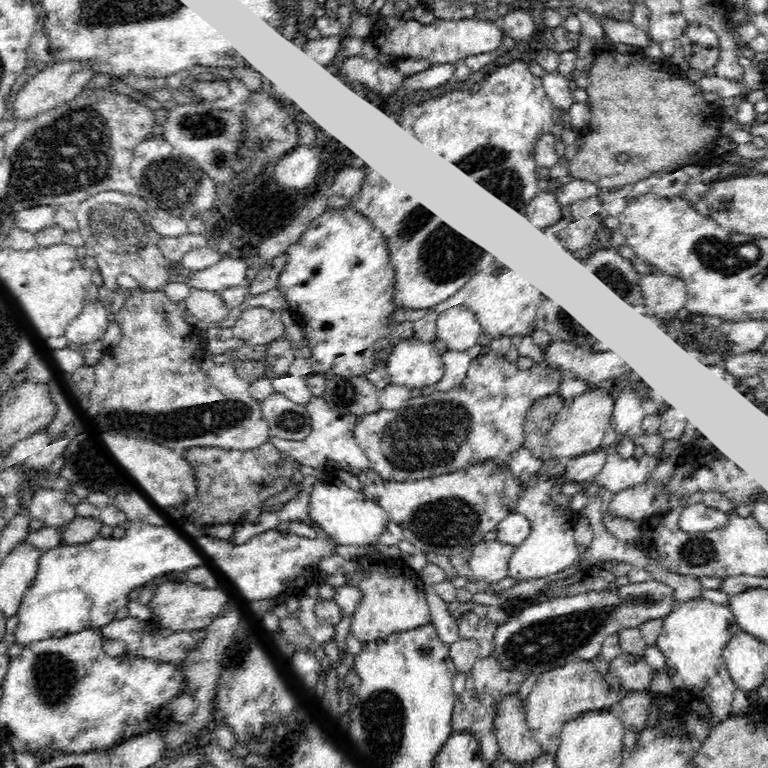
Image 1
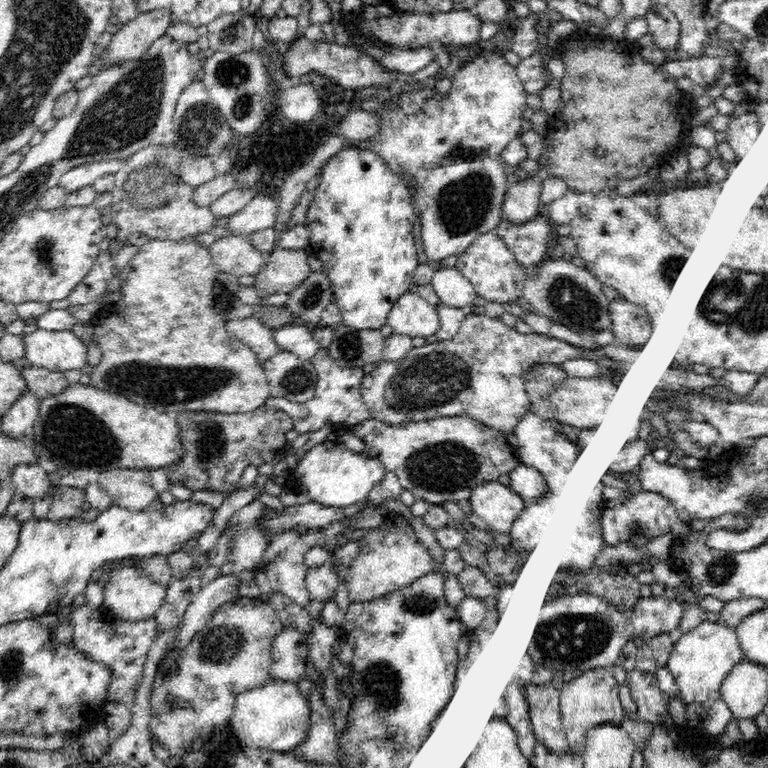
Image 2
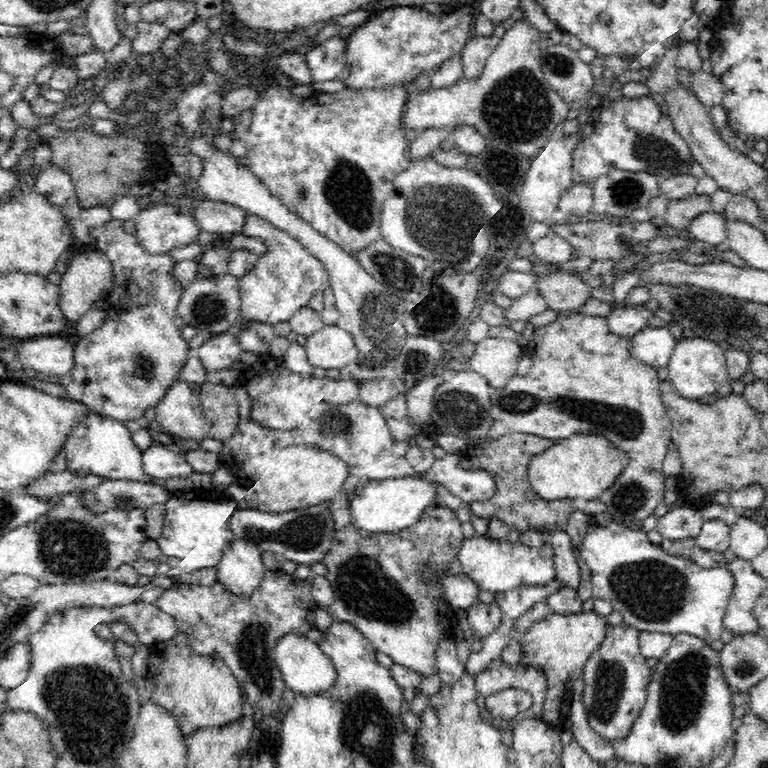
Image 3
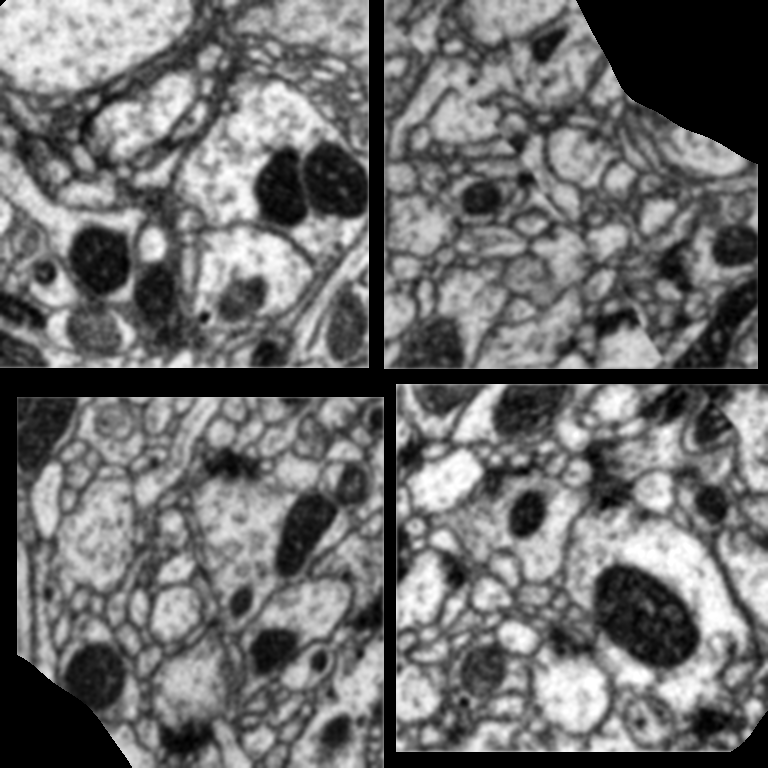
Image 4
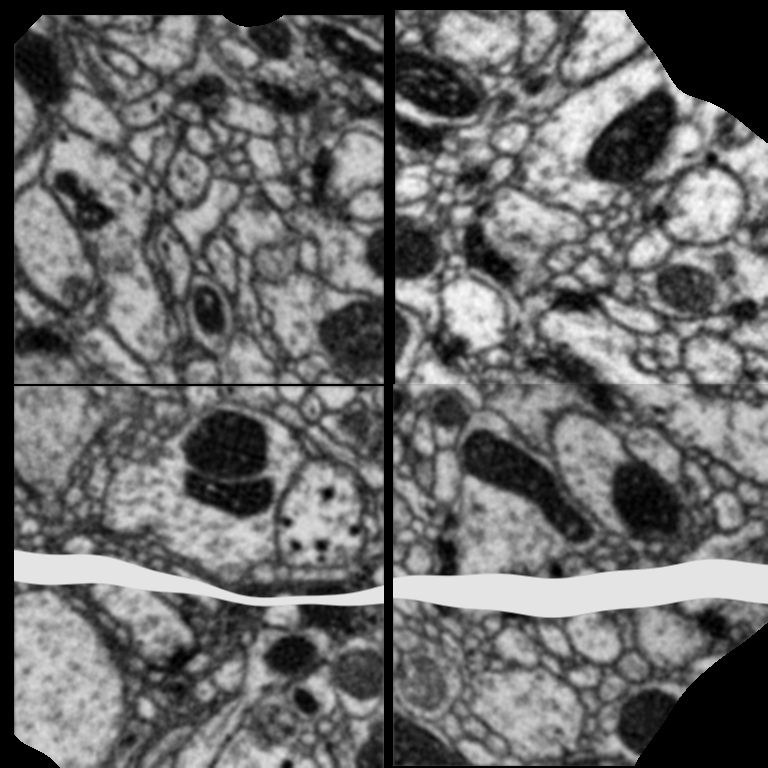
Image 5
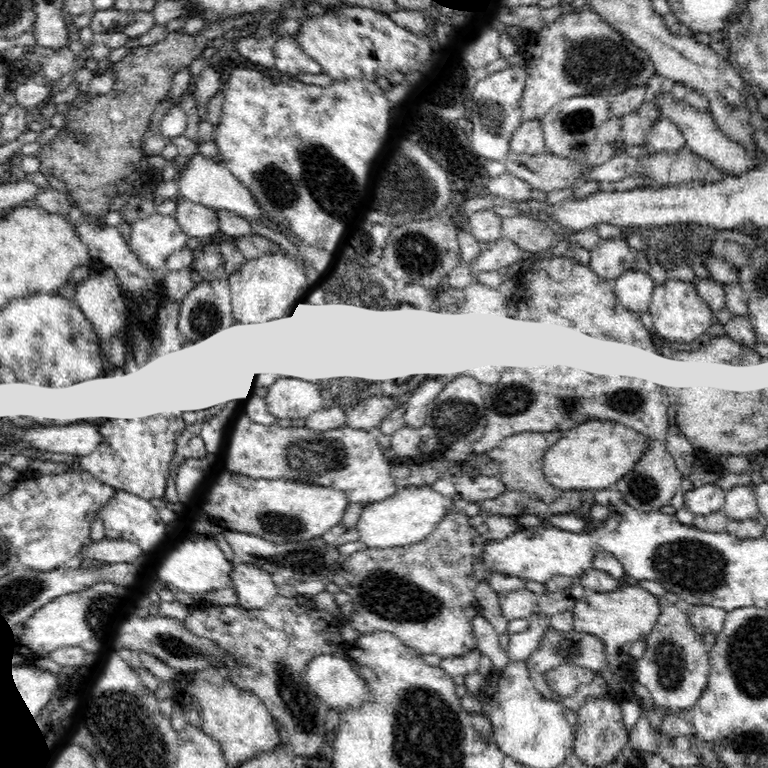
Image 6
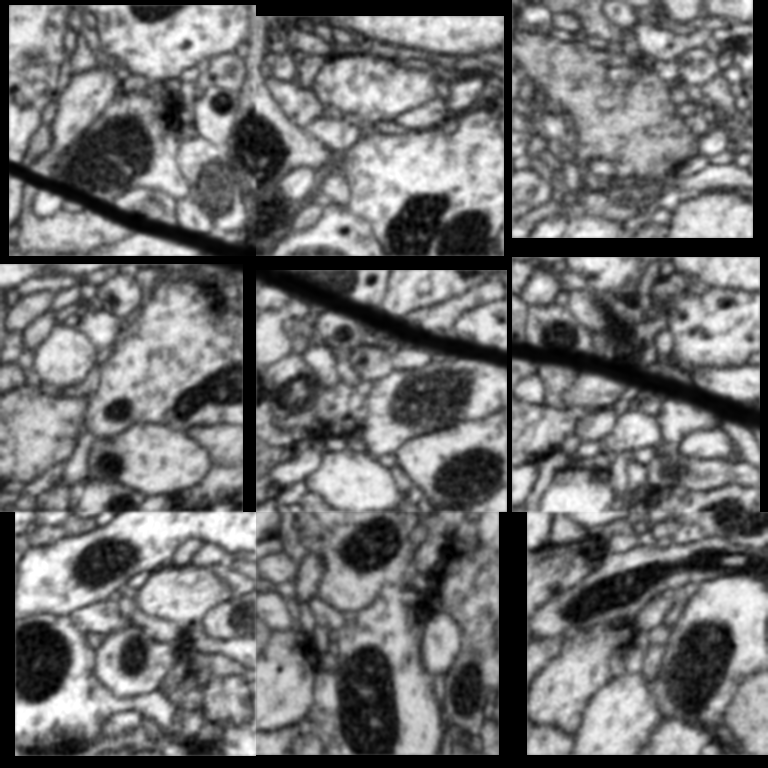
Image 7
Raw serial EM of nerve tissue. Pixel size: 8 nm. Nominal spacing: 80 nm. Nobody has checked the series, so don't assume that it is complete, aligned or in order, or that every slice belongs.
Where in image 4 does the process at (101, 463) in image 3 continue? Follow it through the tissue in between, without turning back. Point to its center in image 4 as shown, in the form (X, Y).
(619, 181)

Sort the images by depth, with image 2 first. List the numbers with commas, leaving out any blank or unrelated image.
2, 1, 5, 4, 7, 6, 3

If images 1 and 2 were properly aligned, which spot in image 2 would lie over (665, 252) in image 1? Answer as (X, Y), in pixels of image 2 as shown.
(626, 275)

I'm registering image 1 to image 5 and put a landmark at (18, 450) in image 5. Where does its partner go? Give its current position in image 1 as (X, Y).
(637, 72)

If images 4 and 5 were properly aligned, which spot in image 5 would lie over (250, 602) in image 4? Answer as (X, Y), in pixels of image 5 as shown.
(581, 517)

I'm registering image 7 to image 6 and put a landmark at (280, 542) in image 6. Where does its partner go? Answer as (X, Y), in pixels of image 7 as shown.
(474, 494)

